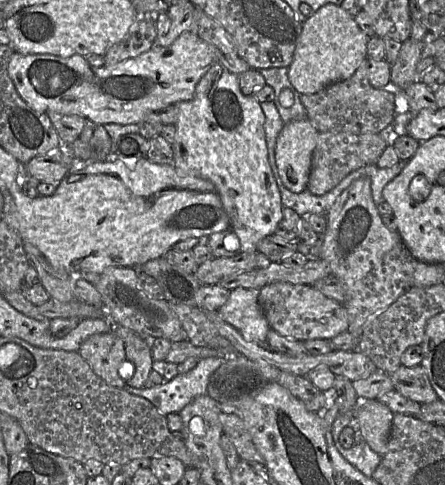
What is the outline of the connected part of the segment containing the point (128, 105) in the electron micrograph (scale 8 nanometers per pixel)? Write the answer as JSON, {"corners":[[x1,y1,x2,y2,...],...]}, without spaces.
{"corners":[[184,32,170,46,154,46,148,52,110,67,92,67,86,57,81,55,62,58,52,54,14,52,9,60,8,74,21,98,39,112,76,114,101,125,128,125,138,124,151,112,191,100,197,84,215,62,217,58,210,44,202,40,197,33]]}

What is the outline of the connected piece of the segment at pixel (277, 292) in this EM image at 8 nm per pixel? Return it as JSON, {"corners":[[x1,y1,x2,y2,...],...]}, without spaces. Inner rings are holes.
{"corners":[[288,282,267,284,260,288,258,301,270,328,291,339,331,340,348,329,348,314,344,305,326,297,313,285]]}

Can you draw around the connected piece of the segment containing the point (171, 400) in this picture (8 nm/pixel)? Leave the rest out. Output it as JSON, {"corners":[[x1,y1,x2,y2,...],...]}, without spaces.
{"corners":[[220,357,200,359,192,370,179,373,161,385,136,388,126,383,124,389,150,401,164,416,179,413,196,397,207,394,209,381,223,361,224,359]]}

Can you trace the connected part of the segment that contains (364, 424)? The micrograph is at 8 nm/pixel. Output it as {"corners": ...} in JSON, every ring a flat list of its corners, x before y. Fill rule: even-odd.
{"corners":[[362,400,352,417,370,448,383,457,387,453,394,413,378,400]]}

